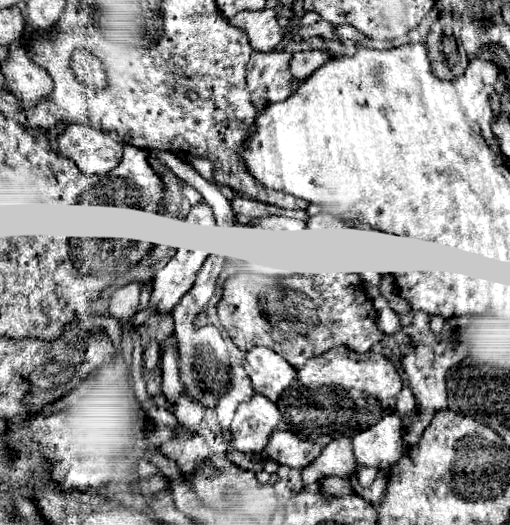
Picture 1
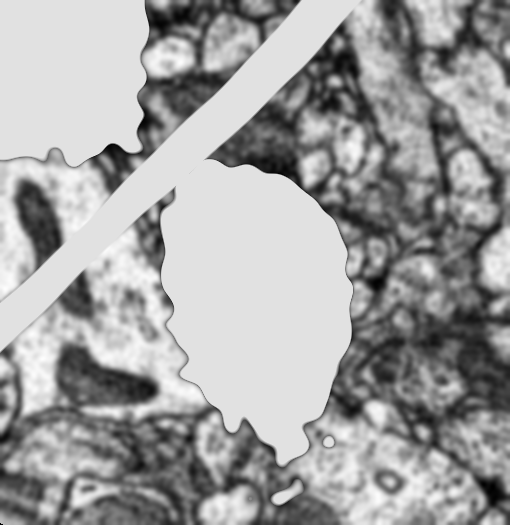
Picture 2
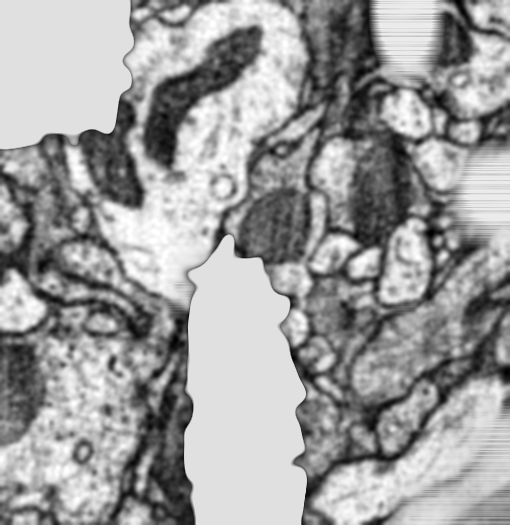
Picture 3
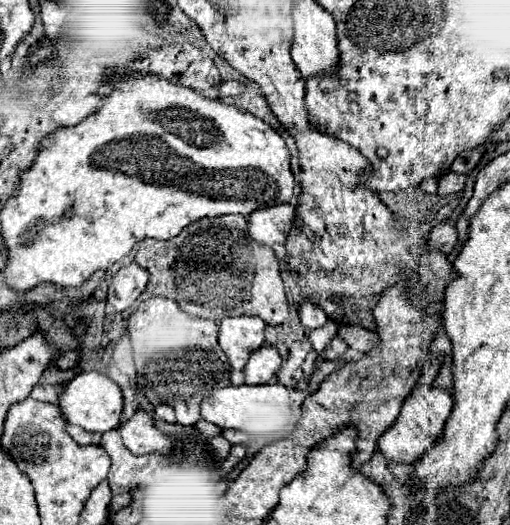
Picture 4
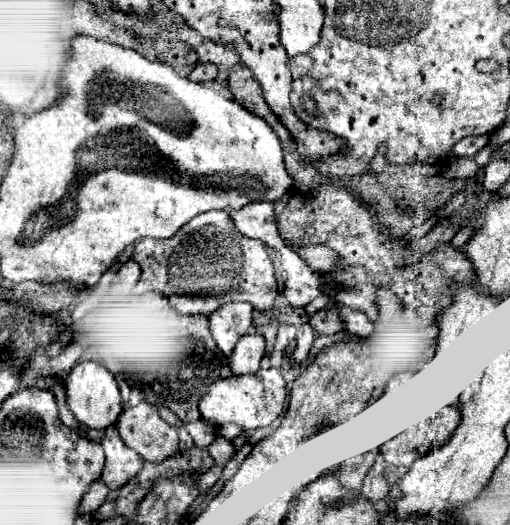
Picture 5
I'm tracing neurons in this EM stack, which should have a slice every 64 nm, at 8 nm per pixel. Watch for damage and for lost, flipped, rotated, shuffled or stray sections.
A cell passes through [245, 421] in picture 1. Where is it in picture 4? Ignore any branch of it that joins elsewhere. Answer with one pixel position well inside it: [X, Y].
[262, 366]

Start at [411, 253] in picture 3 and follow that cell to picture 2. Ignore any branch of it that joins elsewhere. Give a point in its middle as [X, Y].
[314, 123]

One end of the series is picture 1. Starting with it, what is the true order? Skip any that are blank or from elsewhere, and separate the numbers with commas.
1, 2, 3, 5, 4

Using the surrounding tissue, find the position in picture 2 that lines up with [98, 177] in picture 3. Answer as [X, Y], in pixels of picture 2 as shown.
[130, 399]

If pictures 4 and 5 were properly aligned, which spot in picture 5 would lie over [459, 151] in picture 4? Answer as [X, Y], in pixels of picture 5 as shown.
[464, 135]

